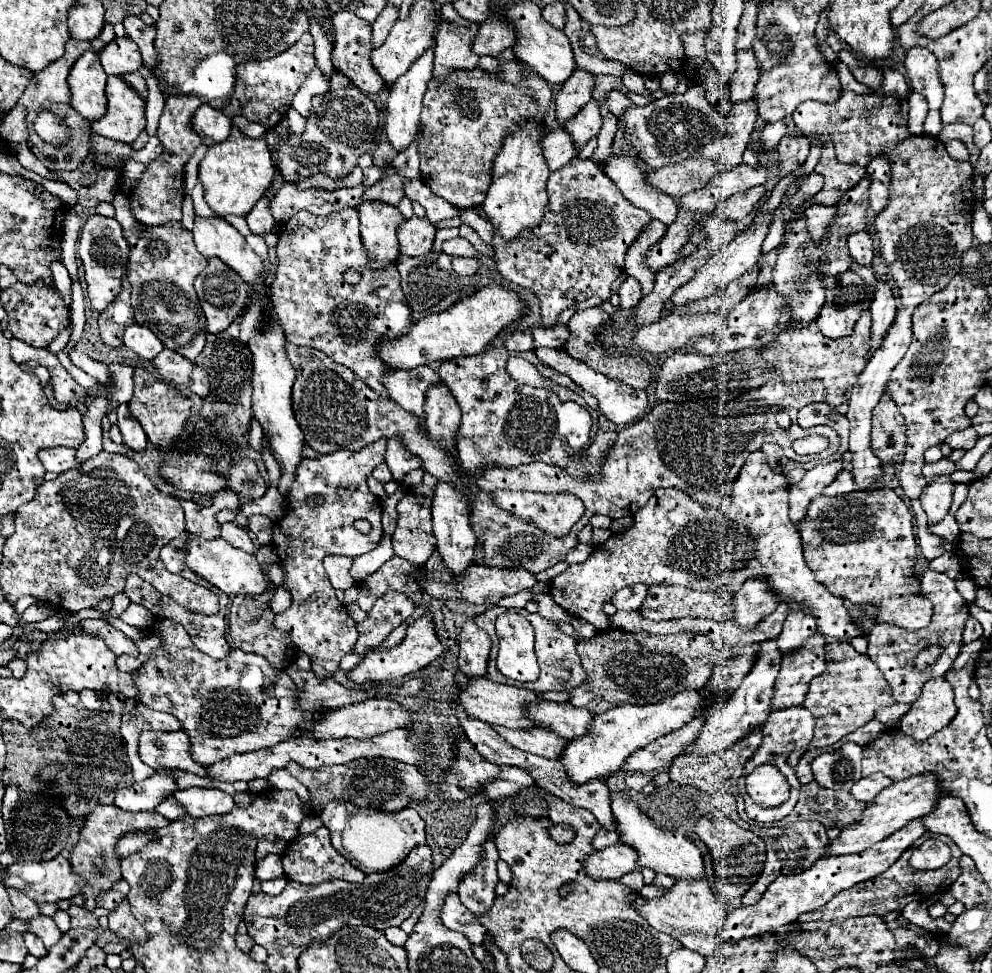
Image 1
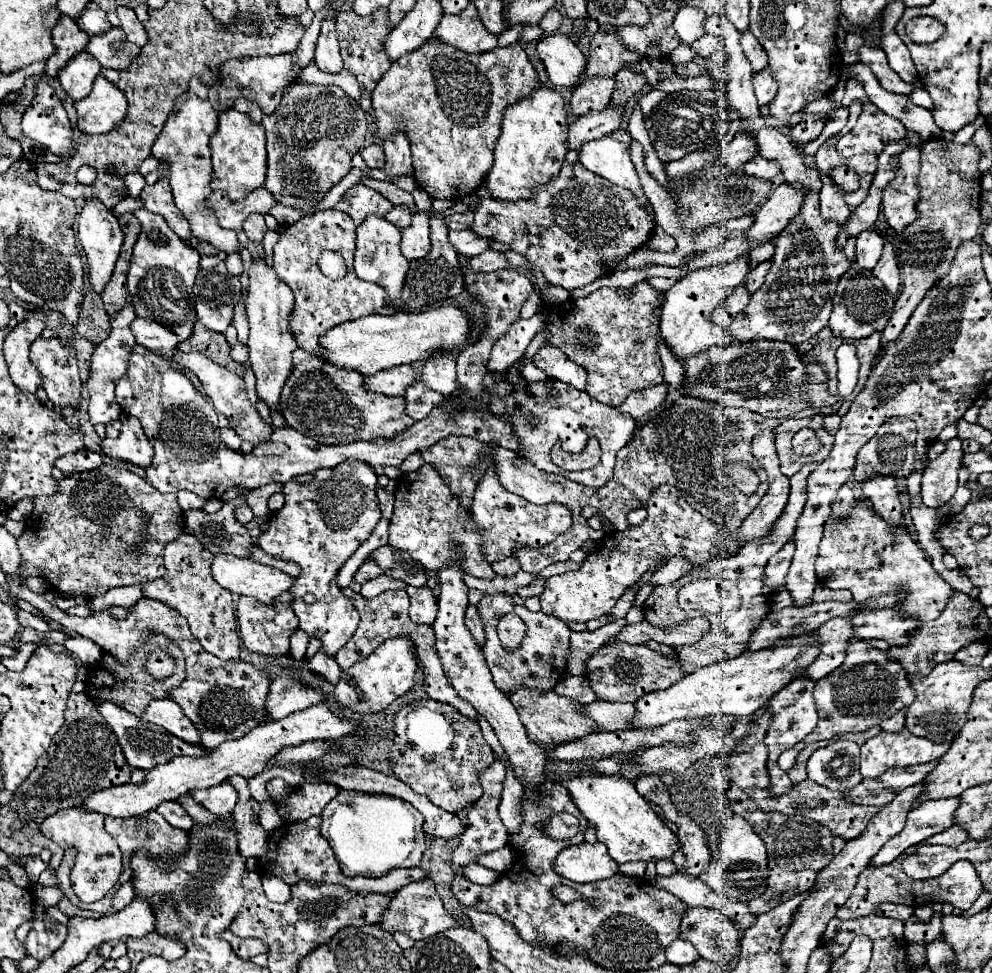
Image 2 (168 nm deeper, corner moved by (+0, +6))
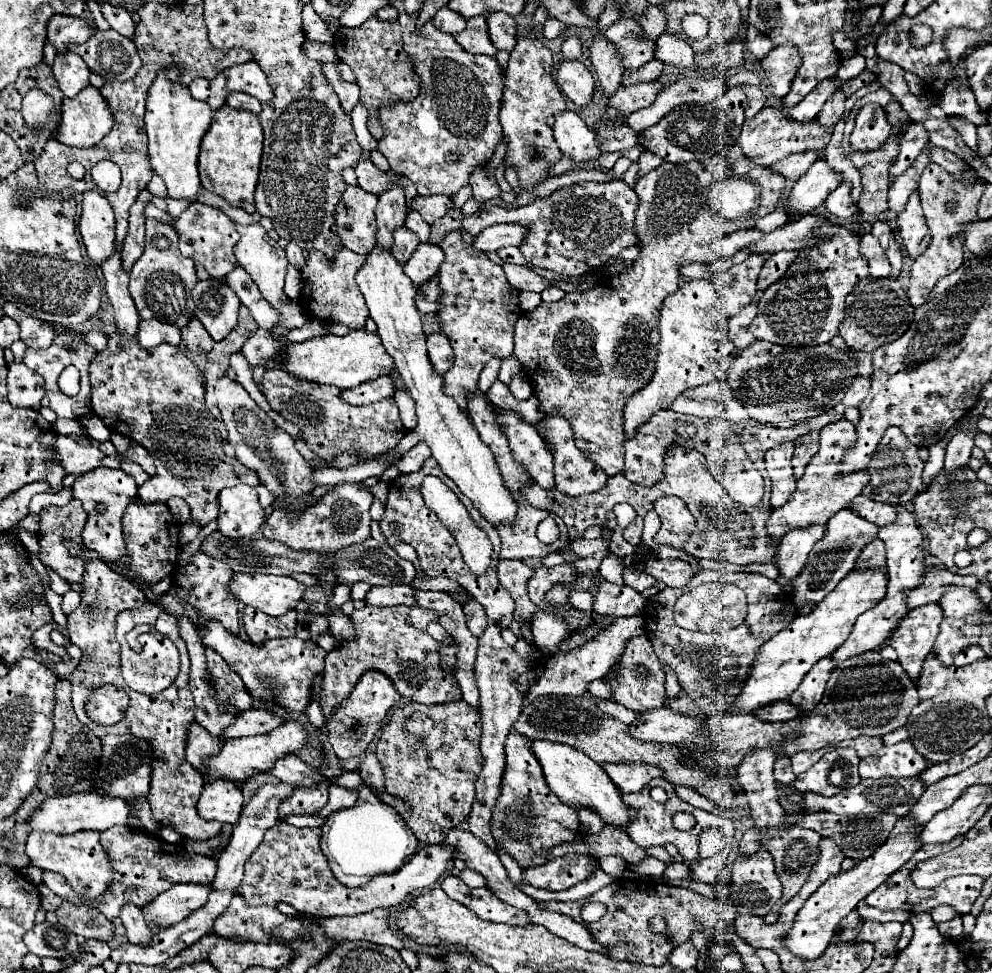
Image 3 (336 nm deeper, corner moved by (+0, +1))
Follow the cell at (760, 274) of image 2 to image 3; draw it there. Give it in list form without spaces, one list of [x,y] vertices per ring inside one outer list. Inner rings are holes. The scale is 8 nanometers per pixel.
[[[779,251],[779,253],[773,253],[771,259],[765,261],[763,269],[761,269],[761,275],[759,275],[759,281],[757,281],[757,287],[759,289],[767,289],[769,285],[773,285],[775,281],[779,281],[789,265],[799,257],[799,251]]]

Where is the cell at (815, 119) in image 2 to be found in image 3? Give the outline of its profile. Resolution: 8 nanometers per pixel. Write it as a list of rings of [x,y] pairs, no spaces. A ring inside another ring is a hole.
[[[835,91],[831,95],[831,99],[825,103],[823,111],[819,113],[819,123],[821,125],[835,125],[841,117],[843,117],[843,111],[845,111],[845,99],[847,95],[843,91]]]

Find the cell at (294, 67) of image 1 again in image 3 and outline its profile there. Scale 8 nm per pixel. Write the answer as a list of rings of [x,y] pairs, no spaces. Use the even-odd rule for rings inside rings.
[[[255,61],[233,65],[231,69],[221,71],[211,81],[211,95],[207,99],[209,107],[213,111],[221,109],[225,105],[227,95],[233,93],[233,91],[249,93],[249,95],[257,97],[259,101],[271,101],[273,99],[273,91],[267,83],[267,77]]]

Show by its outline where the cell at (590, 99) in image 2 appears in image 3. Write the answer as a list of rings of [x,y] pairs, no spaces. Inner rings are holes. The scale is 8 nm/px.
[[[597,31],[589,47],[589,53],[591,53],[591,63],[599,75],[603,95],[611,97],[621,87],[621,75],[625,69],[621,69],[621,61],[617,61],[617,49],[613,49],[613,45],[609,45],[609,41],[601,37],[601,33],[603,31]]]

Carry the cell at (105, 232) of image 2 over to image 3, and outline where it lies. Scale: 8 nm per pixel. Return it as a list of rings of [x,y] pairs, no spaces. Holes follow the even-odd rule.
[[[101,191],[83,193],[83,213],[79,229],[87,255],[93,263],[101,265],[115,251],[115,217],[109,201]]]

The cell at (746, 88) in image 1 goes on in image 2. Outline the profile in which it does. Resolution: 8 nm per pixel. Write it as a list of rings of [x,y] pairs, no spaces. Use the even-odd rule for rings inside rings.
[[[745,32],[741,36],[741,48],[743,48],[745,56],[751,60],[753,72],[761,72],[763,68],[767,68],[767,54],[761,48],[761,44],[755,40],[755,36],[751,36],[749,32]]]

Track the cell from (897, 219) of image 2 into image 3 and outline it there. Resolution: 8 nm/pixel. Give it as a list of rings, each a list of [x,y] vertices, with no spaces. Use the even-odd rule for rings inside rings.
[[[911,195],[905,211],[897,215],[897,225],[899,225],[899,235],[903,237],[903,245],[907,247],[911,259],[919,257],[929,247],[931,241],[931,233],[919,203],[919,195]]]

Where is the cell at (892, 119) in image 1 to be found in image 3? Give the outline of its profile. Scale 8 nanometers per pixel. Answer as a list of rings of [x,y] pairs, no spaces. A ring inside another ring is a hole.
[[[877,103],[866,104],[857,114],[855,129],[851,133],[851,145],[859,151],[873,151],[881,147],[891,135],[887,115]]]

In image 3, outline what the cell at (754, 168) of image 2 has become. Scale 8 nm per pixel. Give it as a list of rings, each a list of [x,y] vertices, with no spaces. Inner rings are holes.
[[[809,151],[809,153],[795,153],[795,155],[789,155],[785,157],[785,161],[779,161],[775,163],[771,169],[773,171],[779,171],[789,183],[797,181],[797,177],[801,177],[815,161],[817,161],[817,153]]]

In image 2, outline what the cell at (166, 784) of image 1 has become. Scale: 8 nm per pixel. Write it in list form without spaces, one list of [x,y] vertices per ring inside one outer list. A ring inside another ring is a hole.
[[[315,704],[307,710],[289,714],[287,718],[265,722],[259,728],[253,728],[253,732],[249,732],[241,740],[227,740],[225,744],[219,744],[215,750],[207,752],[207,756],[203,756],[203,758],[177,756],[177,758],[173,758],[165,764],[157,764],[157,768],[151,768],[145,774],[145,780],[141,784],[129,782],[129,784],[107,788],[103,792],[95,792],[81,806],[85,810],[93,810],[93,812],[99,812],[103,816],[115,816],[115,818],[139,816],[139,814],[145,814],[149,810],[155,810],[159,802],[177,800],[185,792],[191,792],[191,790],[197,790],[197,788],[217,786],[233,774],[241,774],[243,778],[257,776],[257,774],[263,772],[265,762],[271,756],[275,756],[283,746],[297,746],[297,744],[303,744],[303,742],[327,740],[327,738],[333,740],[333,738],[347,736],[347,734],[355,732],[357,728],[361,728],[361,724],[357,720],[337,716],[335,712],[331,712],[327,708],[327,704]]]

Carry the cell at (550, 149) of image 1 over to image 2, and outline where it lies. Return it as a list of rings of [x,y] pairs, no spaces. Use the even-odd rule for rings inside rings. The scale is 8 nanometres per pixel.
[[[609,104],[603,112],[589,112],[585,116],[579,116],[573,124],[569,124],[567,148],[575,150],[589,140],[599,140],[599,138],[615,132],[621,124],[623,112],[625,112],[623,108]]]

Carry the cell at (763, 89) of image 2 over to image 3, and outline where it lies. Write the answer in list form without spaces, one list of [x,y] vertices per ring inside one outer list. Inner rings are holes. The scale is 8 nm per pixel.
[[[777,45],[763,61],[765,89],[775,99],[783,99],[789,93],[789,85],[793,81],[793,73],[797,73],[797,65],[801,65],[801,55],[793,45]]]

